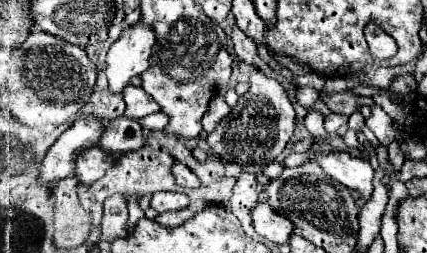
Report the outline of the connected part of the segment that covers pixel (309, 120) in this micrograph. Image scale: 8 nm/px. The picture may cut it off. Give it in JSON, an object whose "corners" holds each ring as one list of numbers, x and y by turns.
{"corners":[[310,110,308,116,306,116,306,120,304,120,304,126,306,126,306,130,308,130,314,138,326,136,326,130,324,130,324,114,320,114,320,112]]}

